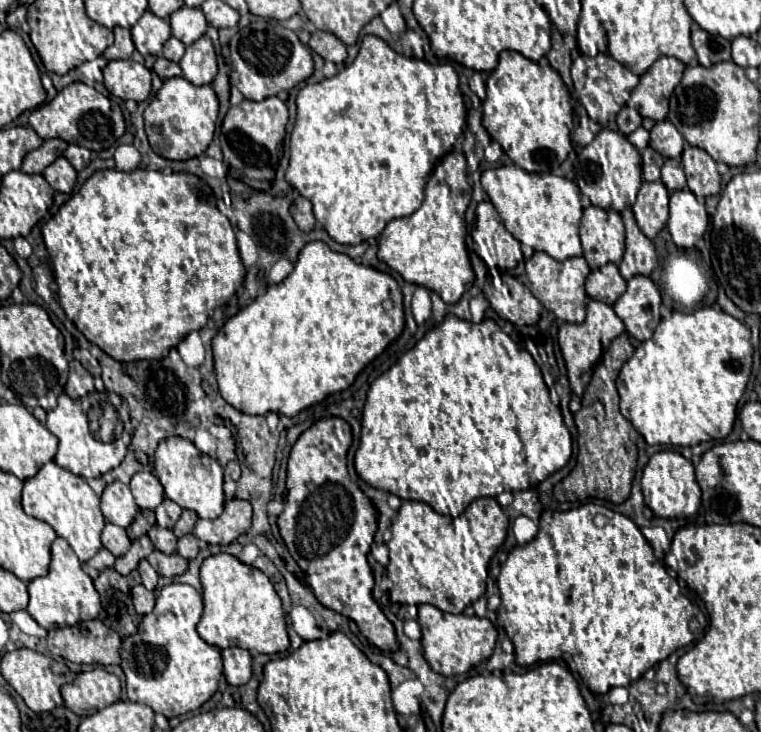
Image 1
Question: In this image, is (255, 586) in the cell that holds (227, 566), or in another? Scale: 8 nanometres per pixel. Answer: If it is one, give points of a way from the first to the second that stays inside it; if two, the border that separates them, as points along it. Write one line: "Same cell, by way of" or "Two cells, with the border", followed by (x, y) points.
Same cell, by way of (236, 566)

